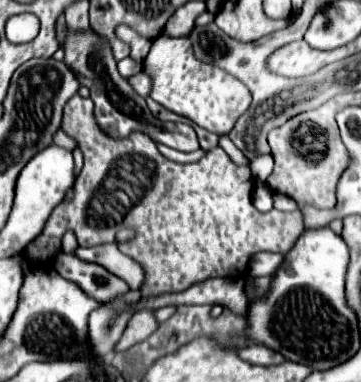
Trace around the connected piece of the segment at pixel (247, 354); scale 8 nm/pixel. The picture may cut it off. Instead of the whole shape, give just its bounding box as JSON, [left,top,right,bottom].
[239,344,285,366]

